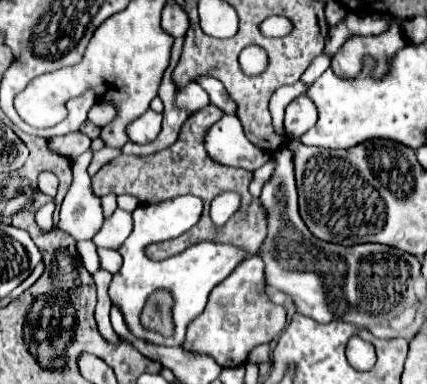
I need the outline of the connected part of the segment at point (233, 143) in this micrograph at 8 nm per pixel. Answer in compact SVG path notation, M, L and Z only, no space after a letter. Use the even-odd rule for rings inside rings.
M224 115L222 121L210 129L206 135L206 149L218 163L240 167L252 173L270 159L270 153L258 149L248 141L240 119L232 115Z

